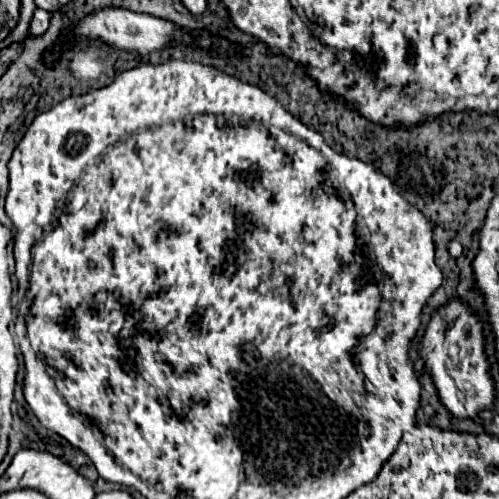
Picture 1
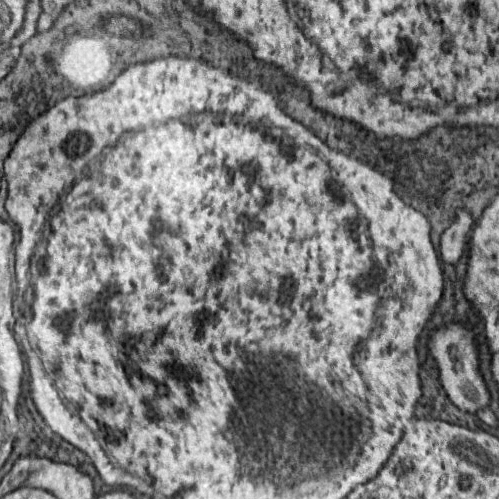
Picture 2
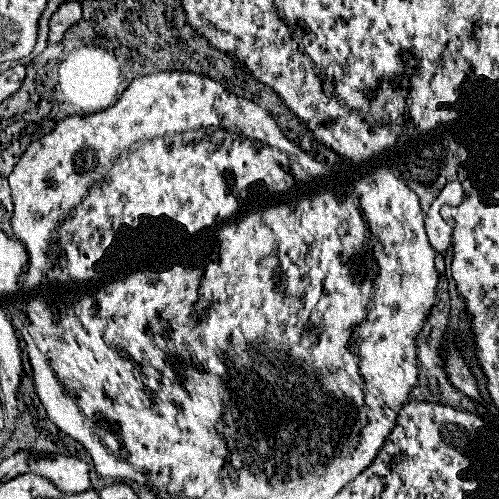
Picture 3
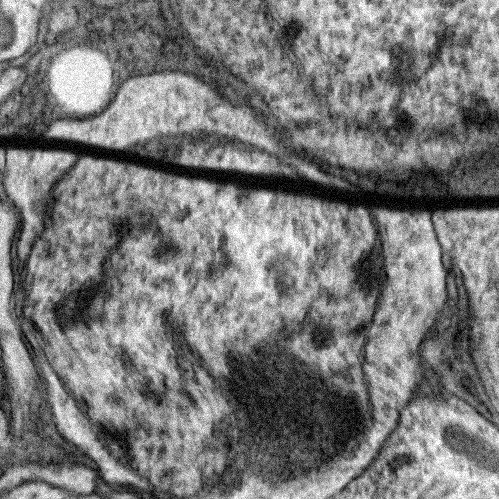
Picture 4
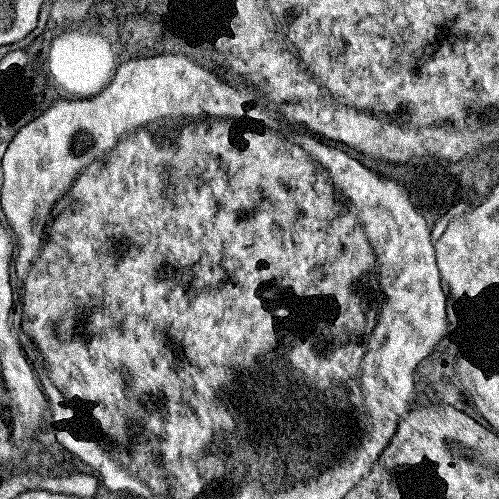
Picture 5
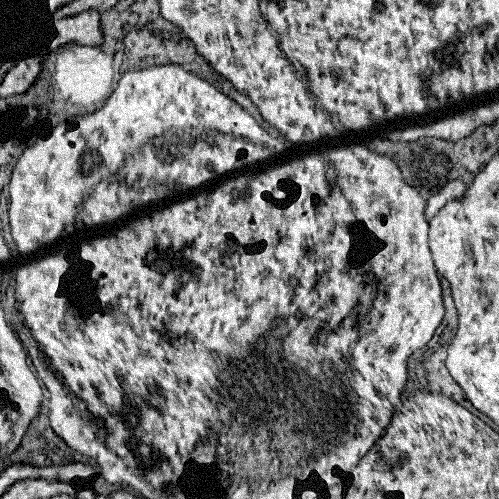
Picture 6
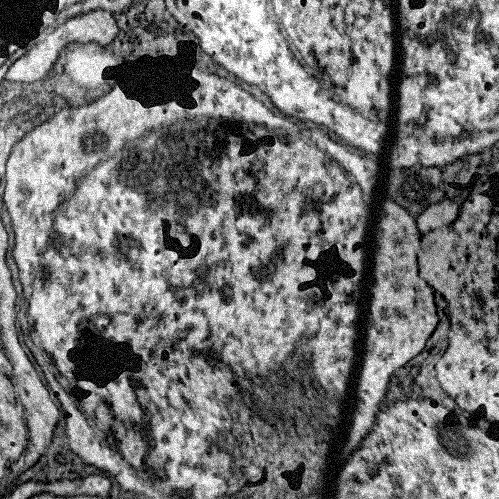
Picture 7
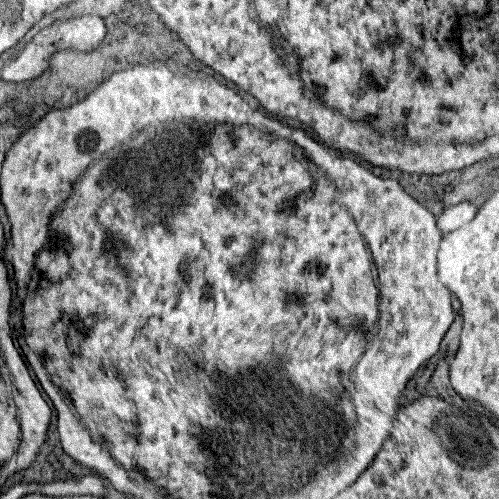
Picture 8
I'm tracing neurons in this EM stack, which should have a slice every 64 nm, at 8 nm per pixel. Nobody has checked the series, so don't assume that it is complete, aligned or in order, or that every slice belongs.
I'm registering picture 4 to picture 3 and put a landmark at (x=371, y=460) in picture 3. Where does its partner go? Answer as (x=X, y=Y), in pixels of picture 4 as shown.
(x=375, y=460)

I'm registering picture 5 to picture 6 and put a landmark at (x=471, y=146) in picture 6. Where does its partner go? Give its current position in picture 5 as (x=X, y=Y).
(x=479, y=168)

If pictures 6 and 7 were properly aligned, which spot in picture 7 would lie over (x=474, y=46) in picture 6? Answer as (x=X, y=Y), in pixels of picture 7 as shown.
(x=453, y=27)

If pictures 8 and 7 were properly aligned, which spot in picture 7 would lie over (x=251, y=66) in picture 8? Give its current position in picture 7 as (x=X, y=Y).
(x=265, y=67)

